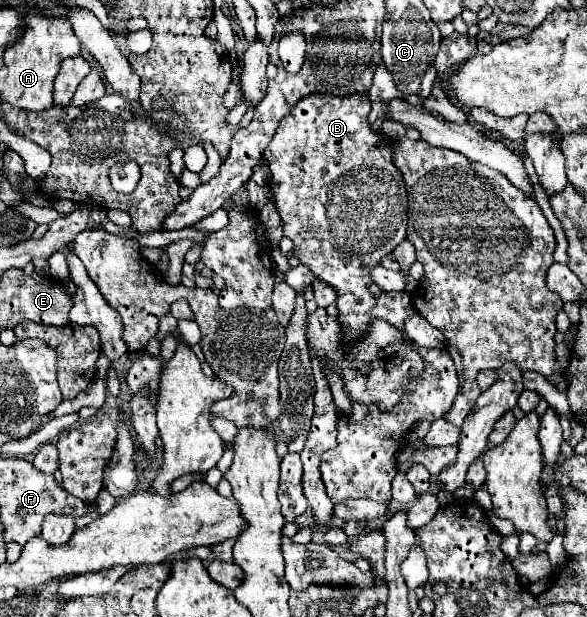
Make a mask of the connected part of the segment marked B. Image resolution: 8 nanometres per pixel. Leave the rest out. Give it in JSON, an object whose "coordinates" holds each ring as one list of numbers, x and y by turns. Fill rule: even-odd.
{"coordinates":[[321,92,303,96,289,116,281,120,273,140,263,152,271,170,269,190,281,214,285,236,295,244,293,254,315,274,315,278,323,280,337,292,337,322,341,324,341,350,345,352,369,334,373,320,385,320,391,326,405,330,405,320,415,314,411,294,385,292,371,278,371,270,381,262,381,258,391,254,395,246,405,240,407,192,401,172,397,172,391,160,393,140,371,130,367,122,369,112,371,104,357,100,357,96,341,98]]}

